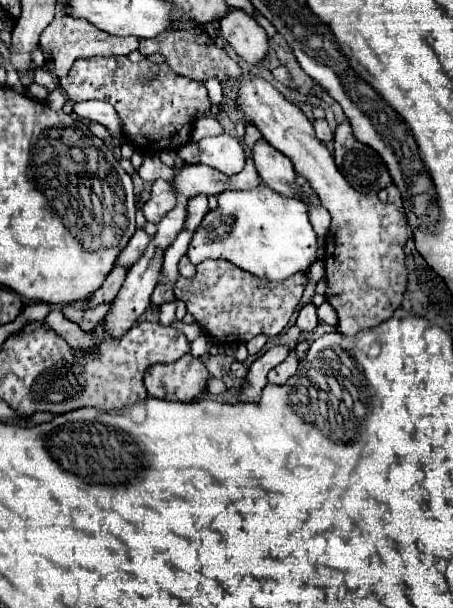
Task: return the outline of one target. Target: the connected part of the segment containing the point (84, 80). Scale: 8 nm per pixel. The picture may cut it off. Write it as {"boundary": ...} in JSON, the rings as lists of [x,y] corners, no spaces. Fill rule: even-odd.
{"boundary":[[[128,57],[78,59],[72,65],[70,75],[58,83],[74,103],[86,99],[110,103],[122,121],[124,139],[140,155],[154,155],[164,149],[178,151],[184,147],[192,137],[196,117],[204,115],[211,107],[208,91],[200,81],[176,75],[166,67],[166,63],[152,63],[150,59],[138,63],[132,63]],[[142,75],[154,75],[154,81],[142,85],[138,81]]]}

